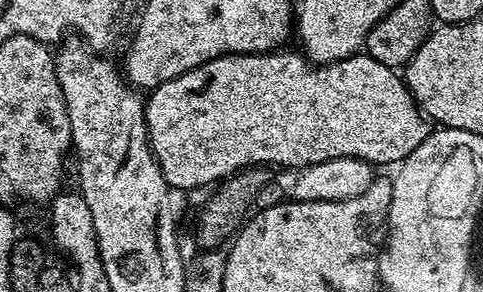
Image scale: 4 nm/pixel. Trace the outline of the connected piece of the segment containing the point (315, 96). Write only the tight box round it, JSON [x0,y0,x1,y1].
[144,50,430,192]

